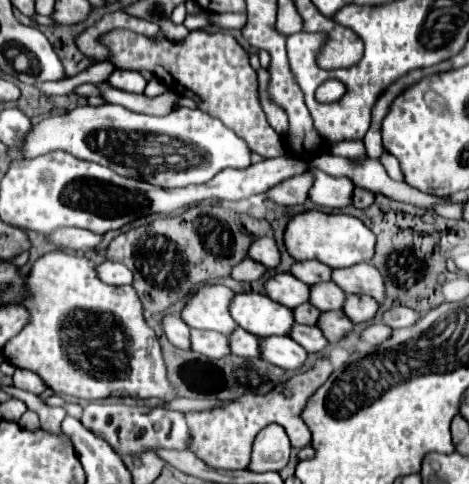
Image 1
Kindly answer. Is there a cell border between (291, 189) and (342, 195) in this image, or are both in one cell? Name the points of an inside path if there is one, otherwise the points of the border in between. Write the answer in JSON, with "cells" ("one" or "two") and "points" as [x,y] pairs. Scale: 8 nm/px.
{"cells":"two","points":[[308,200],[308,192],[310,191],[310,188],[313,184],[313,178],[311,172],[309,171]]}

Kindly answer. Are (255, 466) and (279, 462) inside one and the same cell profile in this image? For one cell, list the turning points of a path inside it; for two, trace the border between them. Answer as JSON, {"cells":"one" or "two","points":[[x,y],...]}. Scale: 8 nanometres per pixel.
{"cells":"one","points":[[268,464]]}

